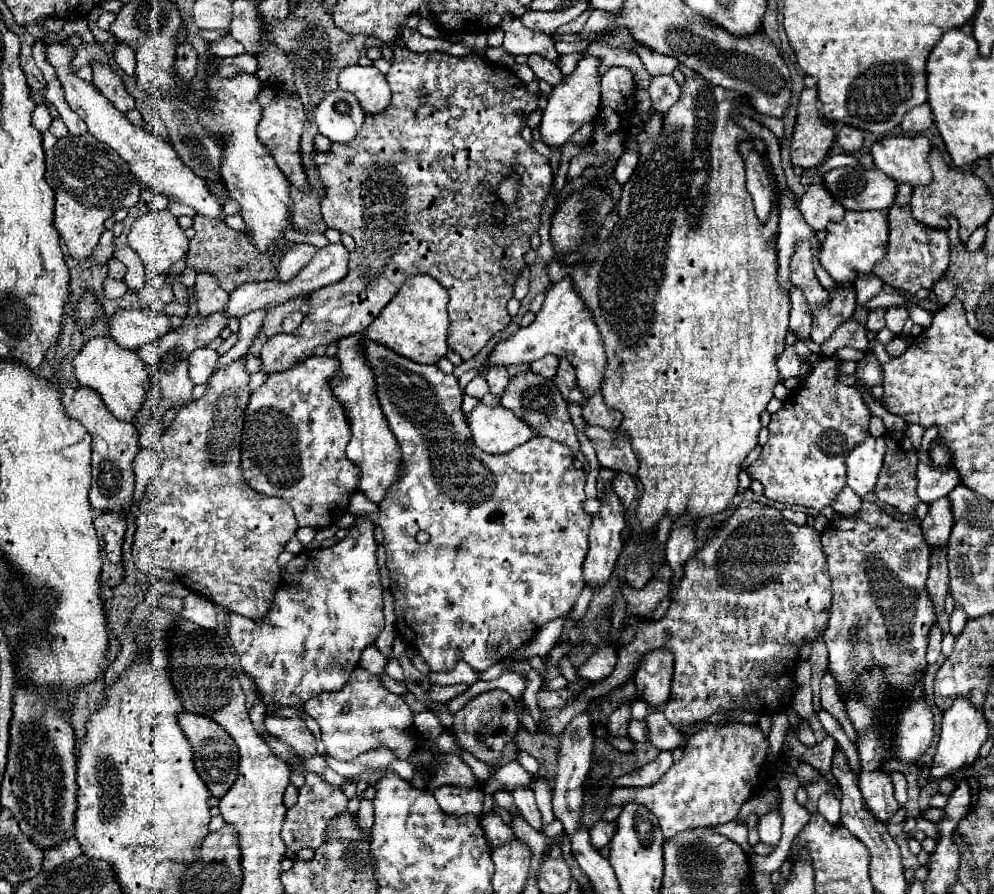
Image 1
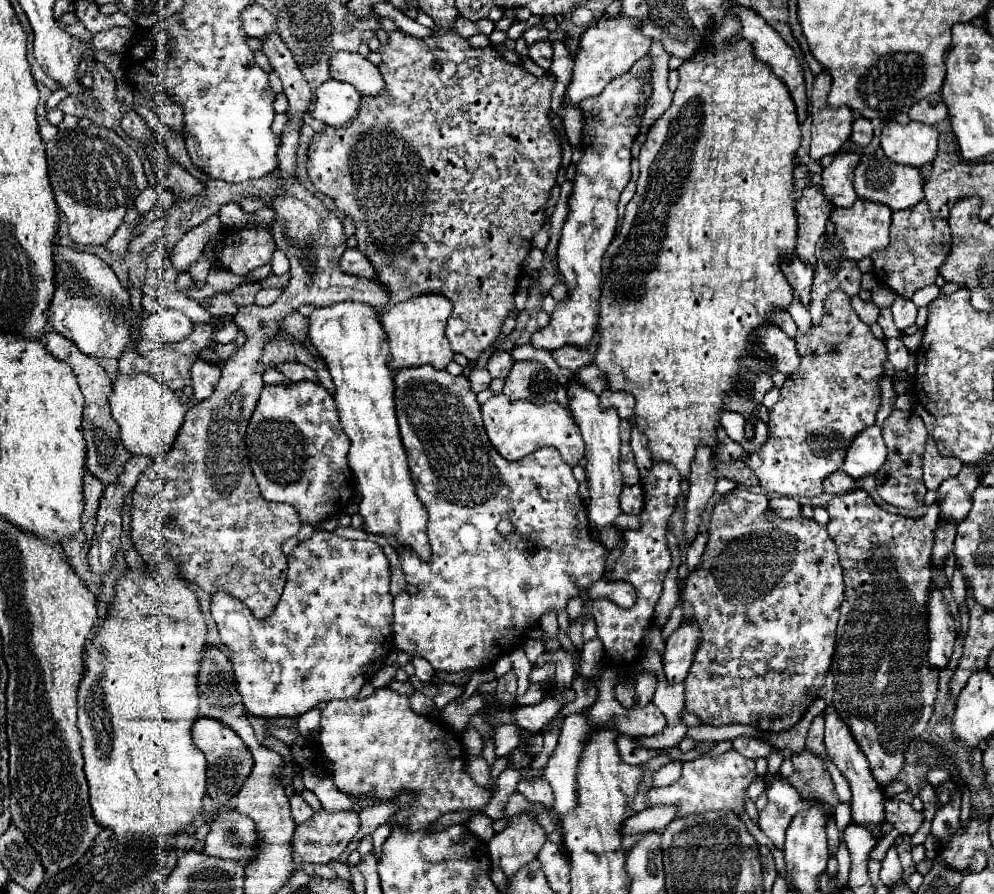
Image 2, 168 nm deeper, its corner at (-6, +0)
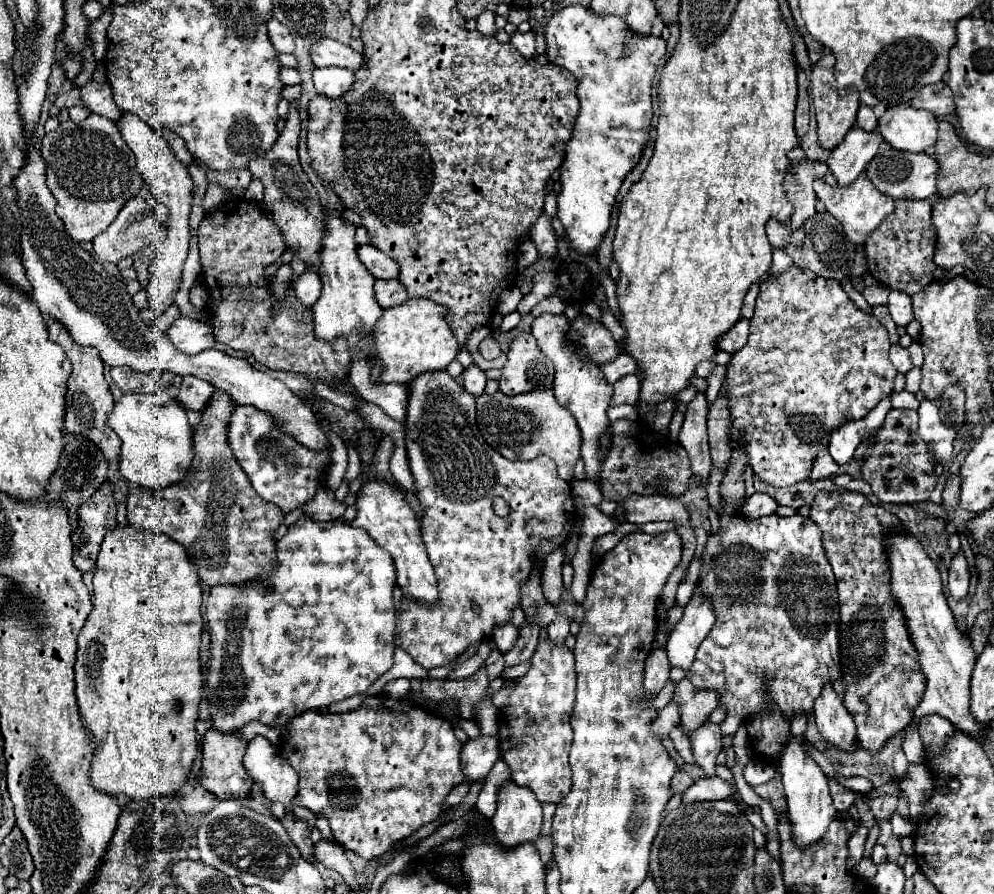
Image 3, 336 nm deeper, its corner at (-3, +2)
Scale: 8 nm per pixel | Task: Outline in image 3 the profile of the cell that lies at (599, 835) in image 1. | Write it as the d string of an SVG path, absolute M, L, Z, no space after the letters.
M705 777L697 779L683 795L683 803L697 803L697 801L713 801L713 799L731 799L737 793L737 787L729 785L721 777Z

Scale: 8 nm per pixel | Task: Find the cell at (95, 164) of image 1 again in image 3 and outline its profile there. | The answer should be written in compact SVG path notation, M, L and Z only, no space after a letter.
M89 115L81 123L61 123L55 131L43 137L41 155L47 161L47 185L57 199L57 215L63 221L65 231L71 235L71 239L81 243L93 241L101 231L105 231L115 221L121 207L143 187L143 179L135 169L133 151L127 149L127 143L123 141L117 125L99 115Z

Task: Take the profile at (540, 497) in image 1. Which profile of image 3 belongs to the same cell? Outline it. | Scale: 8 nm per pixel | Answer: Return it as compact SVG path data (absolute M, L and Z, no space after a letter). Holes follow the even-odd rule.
M433 371L433 373L423 373L419 375L415 381L409 383L409 407L407 407L407 423L405 423L405 431L407 431L407 455L409 455L409 465L415 477L415 487L417 487L417 497L425 509L425 517L421 521L421 533L423 533L423 541L429 553L429 559L435 567L437 579L439 579L439 603L435 605L421 605L409 599L403 599L403 609L397 613L397 635L401 639L401 647L413 657L415 663L419 663L425 669L433 669L433 667L441 667L451 663L453 659L457 659L467 647L481 643L485 639L491 637L493 633L493 625L495 623L509 623L513 609L519 605L519 591L521 585L527 583L527 577L533 569L533 561L539 559L543 561L547 557L547 553L551 553L553 549L557 549L559 545L563 545L563 541L567 539L569 531L573 529L573 521L575 521L575 505L573 505L573 493L567 481L559 479L557 469L553 465L553 461L549 457L537 457L533 461L509 461L503 455L499 455L495 449L491 449L483 435L479 433L477 421L475 421L475 397L471 393L467 393L447 371ZM495 497L503 497L509 505L509 515L507 517L497 517L493 511L493 499ZM473 605L479 605L481 611L473 613Z

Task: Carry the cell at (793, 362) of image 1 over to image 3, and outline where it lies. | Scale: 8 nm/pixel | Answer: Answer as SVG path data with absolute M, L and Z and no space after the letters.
M741 319L737 321L737 325L733 325L733 329L729 329L729 333L725 333L725 337L721 337L721 341L717 341L717 349L733 355L745 345L747 335L749 335L749 321Z

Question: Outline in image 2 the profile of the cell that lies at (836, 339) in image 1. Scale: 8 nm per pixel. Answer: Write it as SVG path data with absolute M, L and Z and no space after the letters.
M852 297L852 307L858 313L858 317L866 323L866 325L874 325L876 317L878 317L878 307L872 301L862 301L860 297Z

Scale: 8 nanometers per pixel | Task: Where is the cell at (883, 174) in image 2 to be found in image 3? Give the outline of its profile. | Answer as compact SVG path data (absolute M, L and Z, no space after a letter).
M887 149L879 153L867 167L867 175L873 181L877 189L899 199L931 199L937 193L937 175L939 175L939 163L935 157L927 153L901 153L895 149Z

